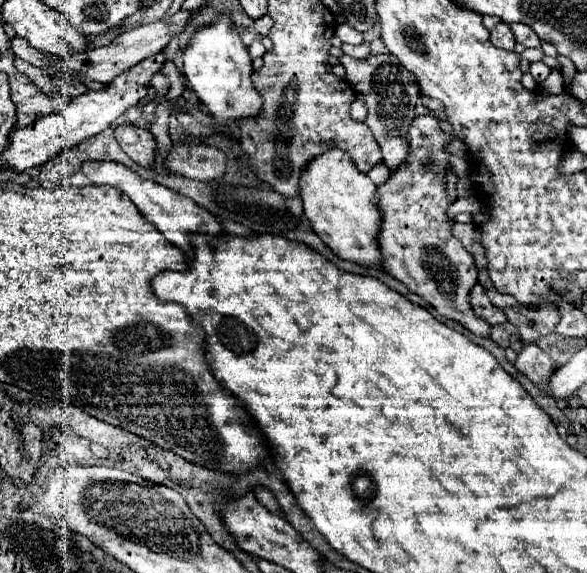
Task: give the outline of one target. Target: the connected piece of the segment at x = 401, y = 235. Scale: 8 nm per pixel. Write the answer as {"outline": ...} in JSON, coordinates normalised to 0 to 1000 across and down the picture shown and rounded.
{"outline":[[[734,201],[710,204],[700,215],[700,222],[697,222],[697,271],[700,271],[697,284],[690,291],[683,291],[680,298],[666,302],[666,309],[656,323],[642,326],[646,358],[652,368],[646,428],[652,438],[659,476],[666,476],[676,490],[683,490],[700,511],[724,522],[724,529],[734,532],[751,553],[785,564],[799,581],[816,585],[816,588],[836,588],[836,567],[830,560],[819,560],[819,553],[809,553],[806,536],[799,532],[799,511],[802,511],[806,497],[813,497],[813,466],[806,459],[806,449],[785,428],[785,421],[779,421],[768,410],[772,382],[765,382],[758,372],[765,361],[761,323],[758,323],[761,319],[758,298],[765,295],[765,288],[761,288],[765,267],[755,264],[755,253],[765,246],[768,246],[768,239],[751,229],[748,208],[741,208]]]}

